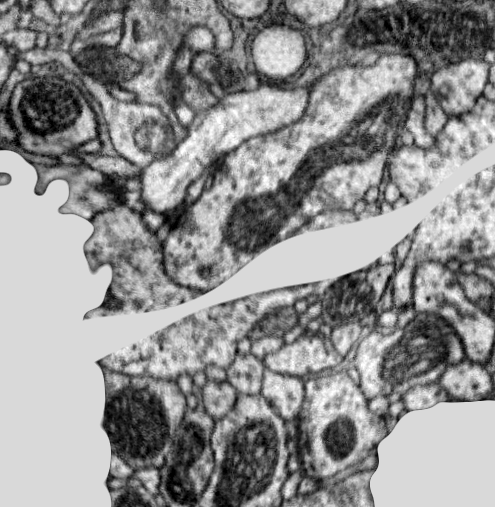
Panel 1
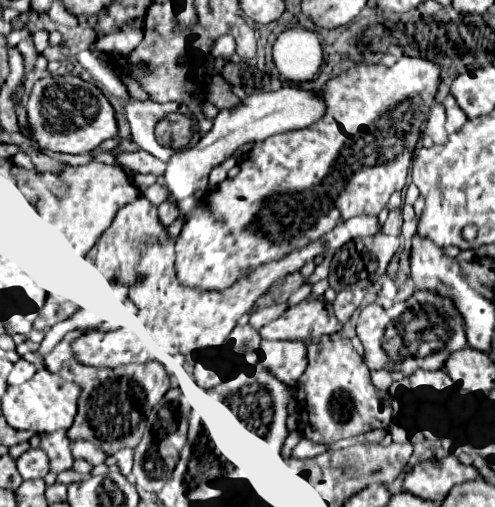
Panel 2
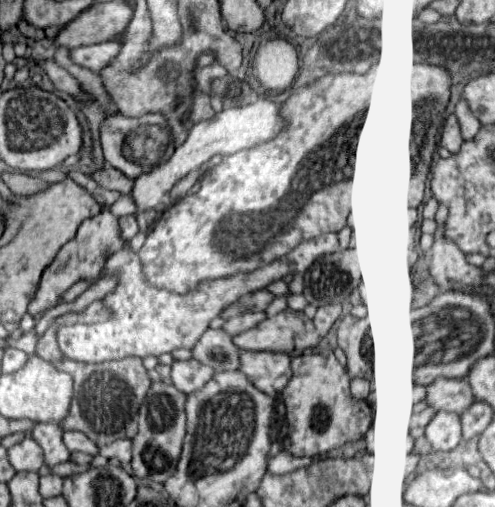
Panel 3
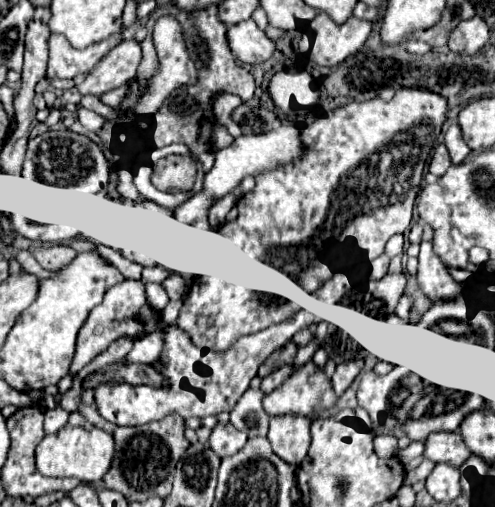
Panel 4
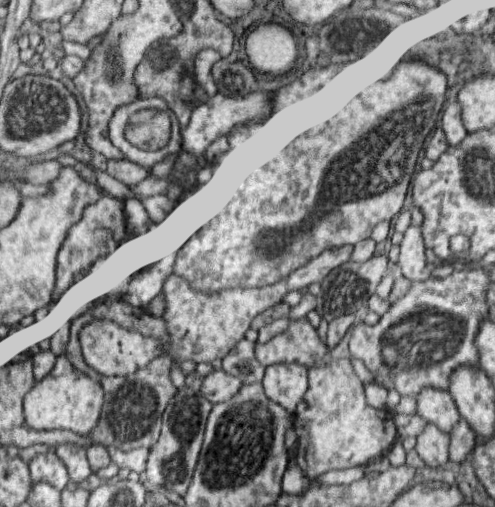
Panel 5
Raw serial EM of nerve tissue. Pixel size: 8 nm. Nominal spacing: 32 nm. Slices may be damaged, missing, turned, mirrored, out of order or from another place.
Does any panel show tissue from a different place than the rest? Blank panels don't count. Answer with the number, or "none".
none

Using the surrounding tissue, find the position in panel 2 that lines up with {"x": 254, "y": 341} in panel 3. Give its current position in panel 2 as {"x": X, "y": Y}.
{"x": 277, "y": 331}

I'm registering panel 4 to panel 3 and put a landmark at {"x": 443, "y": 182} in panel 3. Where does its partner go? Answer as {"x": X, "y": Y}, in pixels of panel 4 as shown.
{"x": 428, "y": 205}

